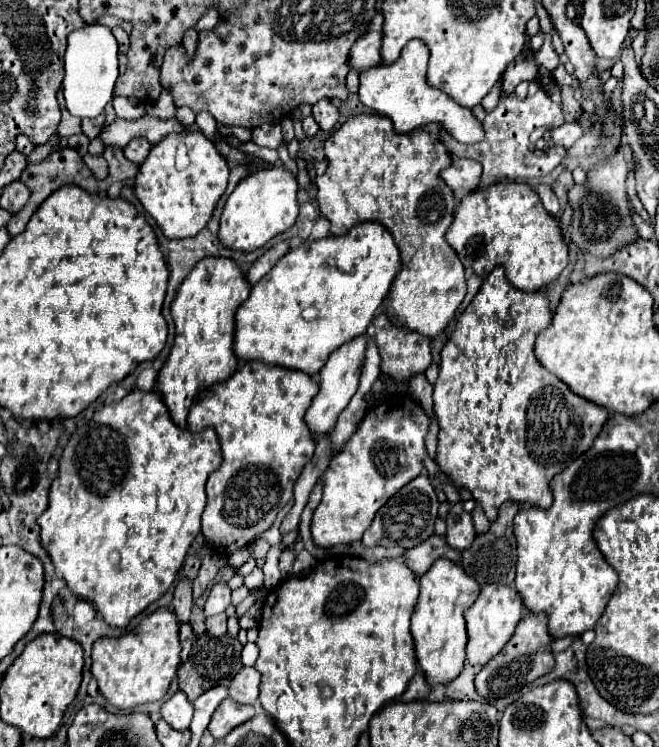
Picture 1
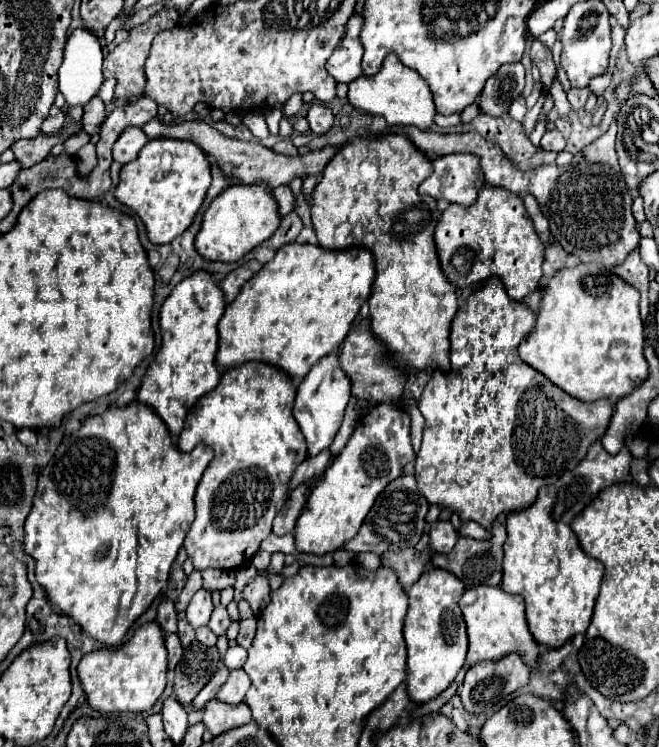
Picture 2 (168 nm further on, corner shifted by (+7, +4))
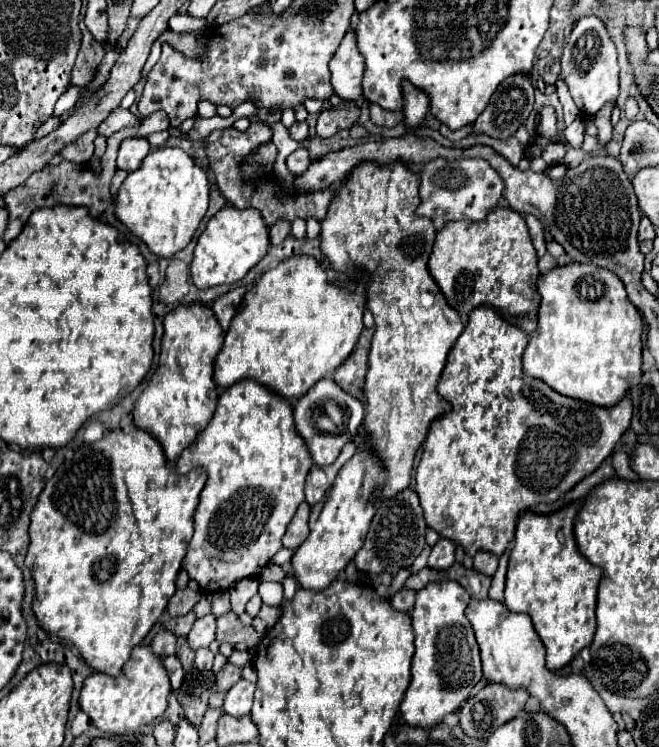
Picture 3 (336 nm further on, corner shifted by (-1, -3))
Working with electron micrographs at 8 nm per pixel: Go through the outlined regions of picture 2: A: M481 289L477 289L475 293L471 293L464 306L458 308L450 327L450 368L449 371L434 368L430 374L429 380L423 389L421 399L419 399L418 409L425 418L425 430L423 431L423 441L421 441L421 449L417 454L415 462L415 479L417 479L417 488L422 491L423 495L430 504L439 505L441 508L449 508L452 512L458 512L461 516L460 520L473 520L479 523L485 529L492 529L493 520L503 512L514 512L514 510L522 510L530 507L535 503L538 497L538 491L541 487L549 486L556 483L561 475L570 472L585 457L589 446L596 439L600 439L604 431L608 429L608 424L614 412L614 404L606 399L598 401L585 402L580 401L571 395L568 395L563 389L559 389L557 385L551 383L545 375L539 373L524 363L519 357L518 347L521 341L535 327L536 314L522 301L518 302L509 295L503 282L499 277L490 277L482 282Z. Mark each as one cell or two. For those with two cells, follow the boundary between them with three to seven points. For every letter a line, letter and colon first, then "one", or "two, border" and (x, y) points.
A: one

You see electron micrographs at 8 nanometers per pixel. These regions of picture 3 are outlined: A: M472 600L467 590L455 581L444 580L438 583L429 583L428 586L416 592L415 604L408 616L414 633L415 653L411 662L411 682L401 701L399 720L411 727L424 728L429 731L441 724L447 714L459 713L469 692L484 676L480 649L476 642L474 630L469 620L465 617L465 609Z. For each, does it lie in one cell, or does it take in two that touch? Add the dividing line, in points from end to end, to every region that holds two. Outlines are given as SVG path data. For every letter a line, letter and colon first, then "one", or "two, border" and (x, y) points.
A: one

